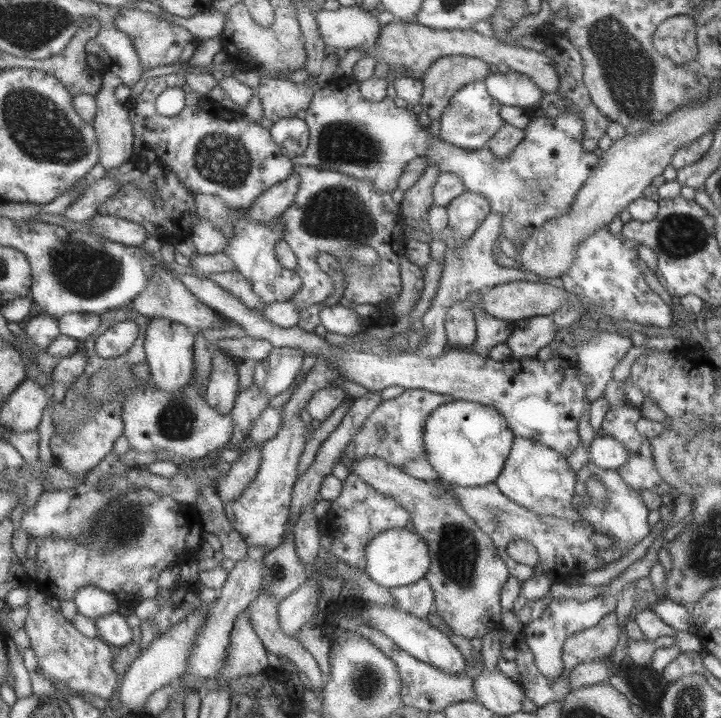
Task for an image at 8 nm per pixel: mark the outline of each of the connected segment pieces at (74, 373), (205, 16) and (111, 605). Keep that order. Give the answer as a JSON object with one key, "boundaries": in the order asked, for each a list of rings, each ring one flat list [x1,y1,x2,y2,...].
{"boundaries":[[[80,347,78,351,70,356,59,359,53,370,54,386,52,386,53,400,59,405,65,398,68,386,74,384,78,377,85,371,86,354]],[[214,7,186,18,165,11,163,17,178,26,183,26,199,40,208,40,222,34,226,22,226,13]],[[90,585,80,588,73,599,78,612,91,619,117,612,120,607,114,594]]]}

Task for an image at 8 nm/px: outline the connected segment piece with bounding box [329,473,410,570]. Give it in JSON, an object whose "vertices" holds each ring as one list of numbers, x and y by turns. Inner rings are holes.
{"vertices":[[351,473,343,481,342,492,336,500,331,502,329,509,332,512,332,524,334,524,332,530,342,532,342,534,330,534,332,536,332,550,330,550,332,556,363,570,367,566,366,545,379,532,404,529,410,520,410,511,402,507,394,497,374,490,365,481]]}

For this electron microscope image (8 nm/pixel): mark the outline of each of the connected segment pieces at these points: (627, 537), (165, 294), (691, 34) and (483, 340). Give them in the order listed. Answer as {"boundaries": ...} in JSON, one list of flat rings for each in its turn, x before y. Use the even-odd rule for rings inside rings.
{"boundaries":[[[589,460,588,464,581,468,577,473,576,489,574,489,574,495,584,496,583,483,588,483,588,480,592,476,600,478,603,482,603,486,608,492,609,504,604,507,602,512,594,511,594,509,587,503,585,499,582,505,578,506,576,510,582,515,582,518,588,521,596,532,605,532,611,538,613,538,613,546,621,549,622,552,632,549,638,542,644,540,646,536,650,534,650,524,648,523,648,514,650,510,646,507,640,492,631,488,620,476,620,470,604,470,604,468,598,468,592,460]],[[157,268,157,272,153,273,146,288,130,302,129,306,142,316,160,316,174,320,174,322,180,322,193,331,205,330,206,328,223,328,228,323,228,319,216,313,207,304,200,302,198,297,194,296,181,280,177,280,161,268]],[[674,15,668,17,658,25,656,32,653,36,653,43,656,50,660,52,662,56,670,58,676,64,688,65,690,60,694,60,698,56,697,45,697,26,696,21,690,16,686,15]],[[470,292,467,300,471,303,475,323,477,326,477,341,470,349,474,355,488,358,488,353,494,346,503,344,512,334,514,323,508,320,499,320,490,316,480,306,480,293]]]}

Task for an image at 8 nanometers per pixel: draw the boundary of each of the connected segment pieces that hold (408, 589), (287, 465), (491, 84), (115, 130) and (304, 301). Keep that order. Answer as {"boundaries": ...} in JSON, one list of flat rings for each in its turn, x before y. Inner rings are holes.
{"boundaries":[[[425,576,414,584,388,589,396,601,396,608,400,608,415,617,424,619,434,610,434,591]],[[316,362,306,377,295,388,290,399,283,404,282,428,270,440,264,441,262,446,262,460,257,478,240,494,240,498,224,503,226,517,230,519,232,527,245,540,247,546,264,546,266,550,274,550,284,541,286,522,290,516,292,493,297,482,298,462,303,452,305,440,305,424,301,411,306,408,314,392,334,387,334,379,342,376,338,370,330,368,326,362]],[[516,71,491,73,484,78,484,83,488,87,490,96,500,104,520,106,525,110,538,104,544,94,544,91,532,82,530,77]],[[107,72,104,77,100,78,102,84,98,94,94,96,96,105,98,105,98,112,94,116,92,126,95,128,99,146,100,146,100,164,107,170,110,168,122,166,125,162,133,160,134,154,134,131,130,115,128,114,125,104,120,103,114,90,122,84,122,79,114,72]],[[293,165,293,174,298,174,300,178,300,187,294,197,294,201,288,209,282,214,281,222,283,225,282,239,291,247,297,257,297,270,295,271,302,280,302,288,288,298,298,309,308,308,310,305,318,304,326,300,328,296,334,293,333,283,328,275,320,271,317,259,320,254,330,254,334,256,346,255,346,252,353,248,362,248,370,246,378,251,379,264,372,286,356,286,356,300,362,304,376,304,386,299,386,297,395,296,400,293,402,288,401,271,399,270,400,258,406,254,406,243,404,228,407,221,403,218,400,206,394,202,392,194,378,193,374,184,368,179,354,178,331,170,322,170,320,167]]]}

